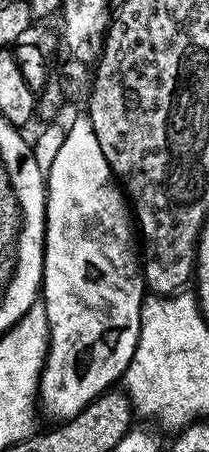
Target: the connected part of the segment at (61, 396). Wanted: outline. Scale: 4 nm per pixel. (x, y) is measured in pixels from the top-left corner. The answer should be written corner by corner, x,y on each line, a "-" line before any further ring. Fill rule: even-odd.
88,116
74,118
70,126
65,127
64,144
60,144
60,152
56,152
56,160
52,160
46,180
46,247
44,248
44,264
42,265
42,289
40,291
41,305
48,312
50,325
50,347
46,353
46,363
42,366
41,380
38,382
38,397
40,410
51,418
51,423
61,424
69,422
89,404
93,398
99,398
115,385
114,382
125,375
128,364
136,352
136,344
140,336
140,312
144,297
144,279
142,277
142,263
140,261
140,246
136,241
136,222
132,217
128,199
110,170
108,160
104,160
104,152
100,152
100,140
96,140
96,132
92,128
92,120

